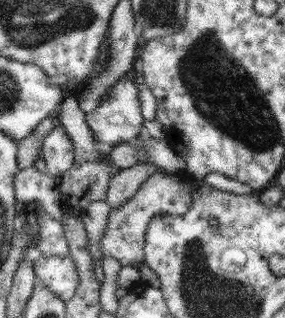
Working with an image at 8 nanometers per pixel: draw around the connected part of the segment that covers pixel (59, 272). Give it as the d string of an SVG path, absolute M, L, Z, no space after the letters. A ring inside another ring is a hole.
M48 255L34 261L37 282L48 288L62 302L70 300L78 287L78 272L70 256Z

